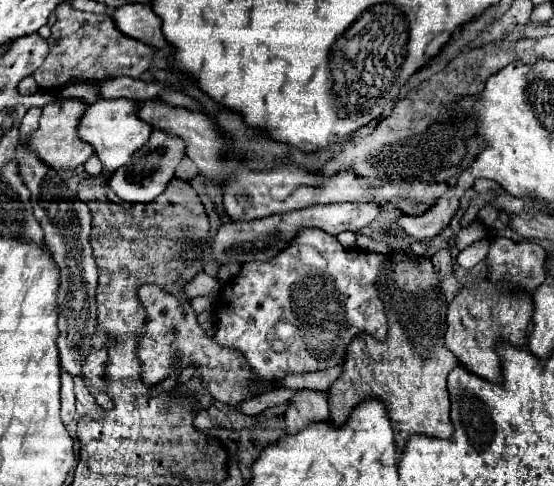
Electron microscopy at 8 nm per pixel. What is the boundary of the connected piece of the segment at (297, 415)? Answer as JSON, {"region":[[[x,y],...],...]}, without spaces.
{"region":[[[300,390],[300,394],[292,400],[292,406],[284,414],[286,432],[298,434],[310,422],[326,422],[328,420],[328,400],[322,392],[316,390]]]}

